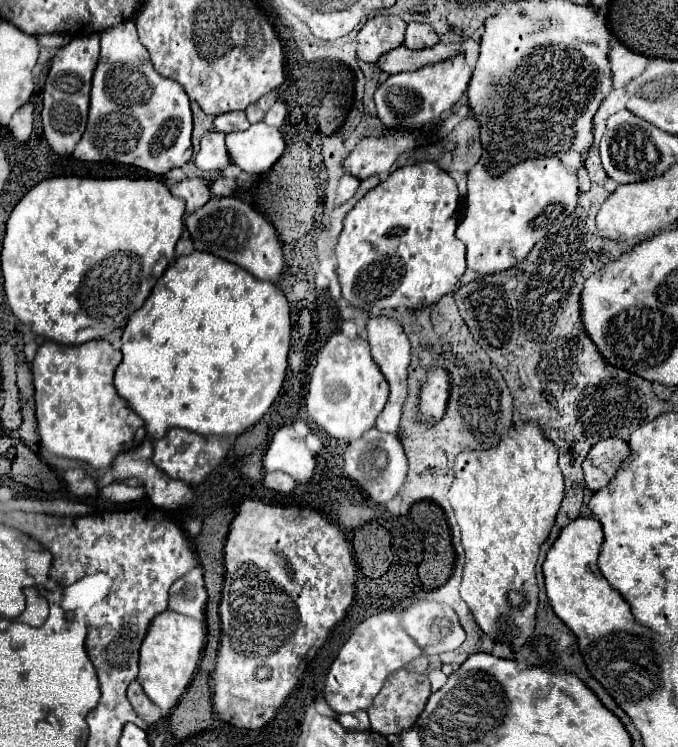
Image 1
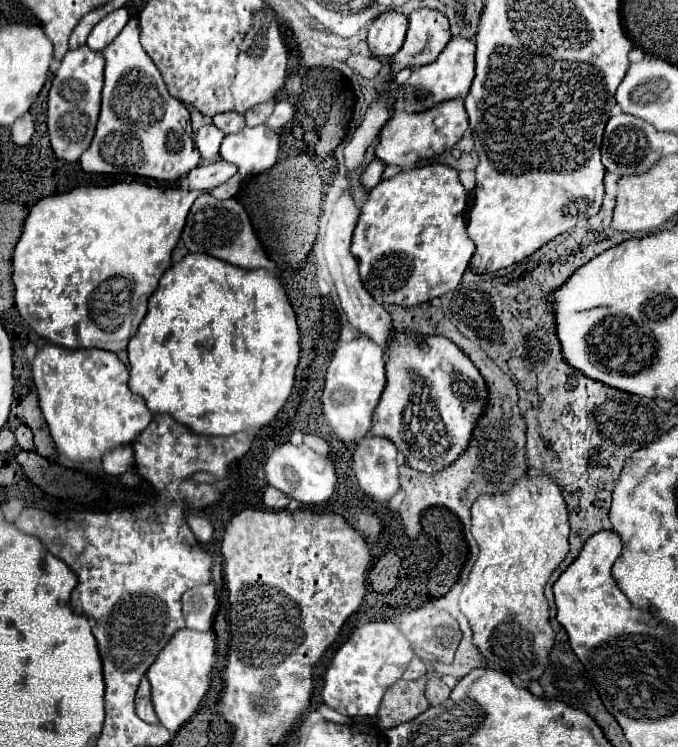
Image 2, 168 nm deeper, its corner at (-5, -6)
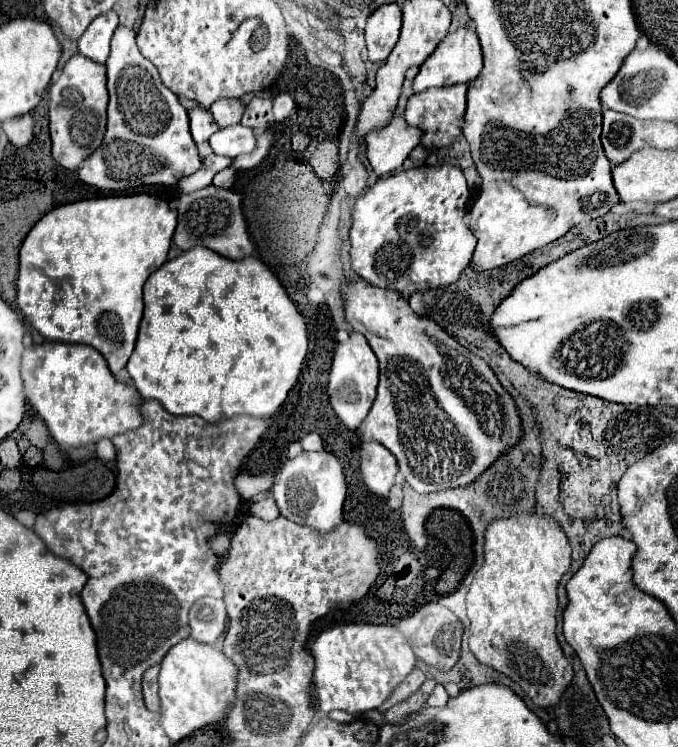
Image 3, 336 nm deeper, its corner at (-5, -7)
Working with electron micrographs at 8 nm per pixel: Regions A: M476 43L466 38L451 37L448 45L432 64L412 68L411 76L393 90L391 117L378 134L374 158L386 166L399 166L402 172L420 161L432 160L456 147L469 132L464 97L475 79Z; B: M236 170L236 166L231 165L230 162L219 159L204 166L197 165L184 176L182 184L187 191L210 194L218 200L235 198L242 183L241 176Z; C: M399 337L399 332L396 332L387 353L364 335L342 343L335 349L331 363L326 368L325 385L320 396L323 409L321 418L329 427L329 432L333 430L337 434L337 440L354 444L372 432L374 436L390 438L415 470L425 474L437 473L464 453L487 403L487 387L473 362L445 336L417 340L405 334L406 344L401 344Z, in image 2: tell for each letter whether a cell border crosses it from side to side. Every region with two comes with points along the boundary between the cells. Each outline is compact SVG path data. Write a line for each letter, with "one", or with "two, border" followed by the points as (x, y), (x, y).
A: two, border (463, 99), (455, 98), (440, 101), (429, 109), (414, 113), (405, 111), (391, 112)
B: two, border (236, 173), (211, 189), (210, 193)
C: two, border (386, 353), (384, 366), (386, 382), (372, 415), (372, 431)

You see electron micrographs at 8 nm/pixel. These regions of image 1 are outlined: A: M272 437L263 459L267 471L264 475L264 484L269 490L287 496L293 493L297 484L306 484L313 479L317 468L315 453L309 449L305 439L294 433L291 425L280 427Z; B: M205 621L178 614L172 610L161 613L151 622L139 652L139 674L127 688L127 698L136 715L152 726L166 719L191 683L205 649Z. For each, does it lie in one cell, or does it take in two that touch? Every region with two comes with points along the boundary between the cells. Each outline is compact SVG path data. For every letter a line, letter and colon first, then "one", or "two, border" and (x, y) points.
A: two, border (267, 472), (283, 471), (297, 483)
B: two, border (137, 679), (144, 693), (160, 710), (163, 717)

